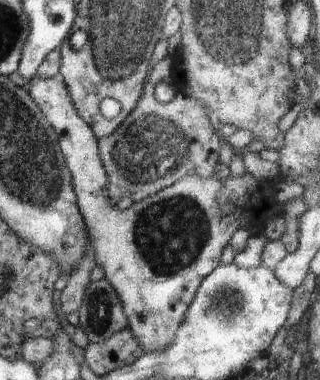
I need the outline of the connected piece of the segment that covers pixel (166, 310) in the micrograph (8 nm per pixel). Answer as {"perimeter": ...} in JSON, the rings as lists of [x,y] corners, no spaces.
{"perimeter":[[[54,77],[29,78],[29,97],[39,106],[48,124],[58,133],[59,148],[65,158],[65,164],[71,173],[73,192],[77,196],[77,206],[81,210],[81,216],[85,220],[87,234],[97,265],[104,273],[105,280],[113,286],[117,296],[122,300],[123,312],[127,316],[127,329],[138,340],[143,354],[147,352],[163,352],[167,346],[171,346],[176,337],[176,330],[181,326],[187,308],[191,304],[201,281],[211,274],[220,264],[223,248],[230,244],[233,232],[239,228],[247,228],[251,235],[261,236],[262,229],[267,222],[284,214],[284,207],[273,198],[275,188],[269,190],[269,202],[265,202],[265,210],[257,208],[255,202],[251,202],[255,196],[253,192],[259,192],[261,179],[245,171],[243,176],[237,178],[219,179],[201,178],[192,174],[178,180],[175,184],[153,193],[140,201],[133,202],[132,206],[120,210],[113,199],[107,197],[106,182],[107,173],[101,160],[97,137],[88,124],[79,116],[69,91],[64,82]]]}

